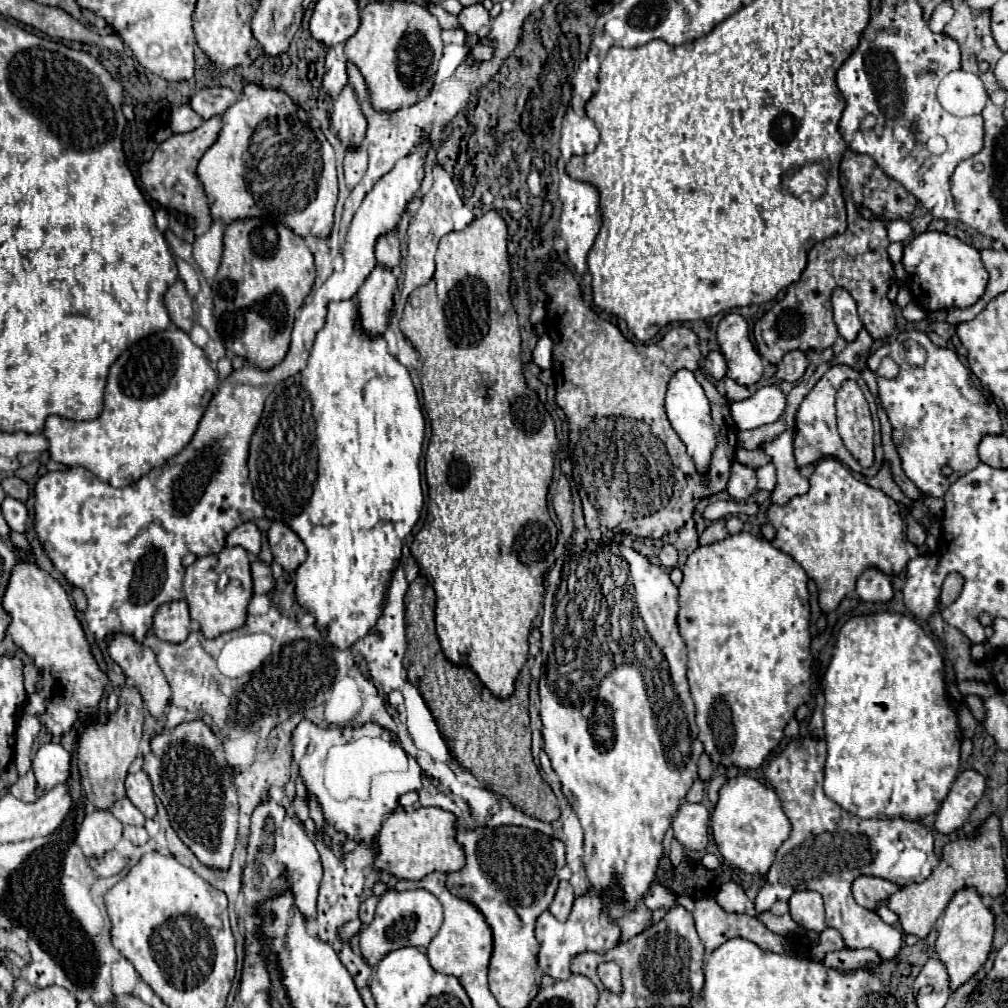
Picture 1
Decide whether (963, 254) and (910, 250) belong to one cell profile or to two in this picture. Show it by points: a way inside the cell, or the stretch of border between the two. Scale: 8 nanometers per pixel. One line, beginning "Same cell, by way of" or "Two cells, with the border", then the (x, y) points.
Same cell, by way of (941, 255), (925, 239), (910, 253)

